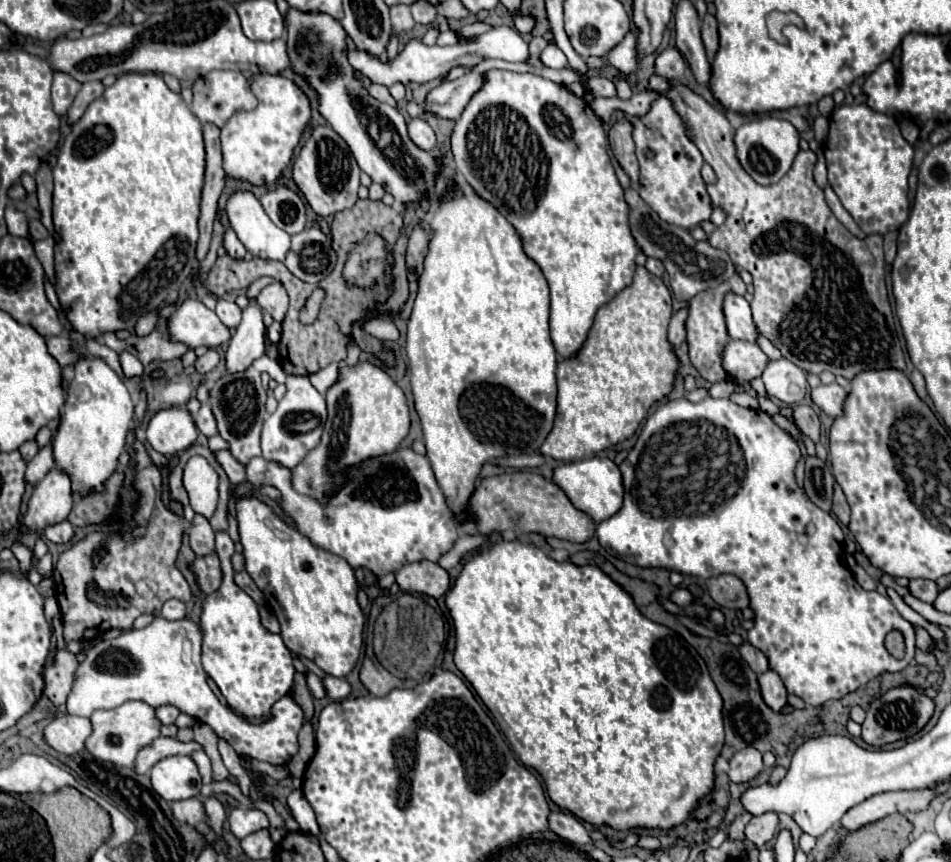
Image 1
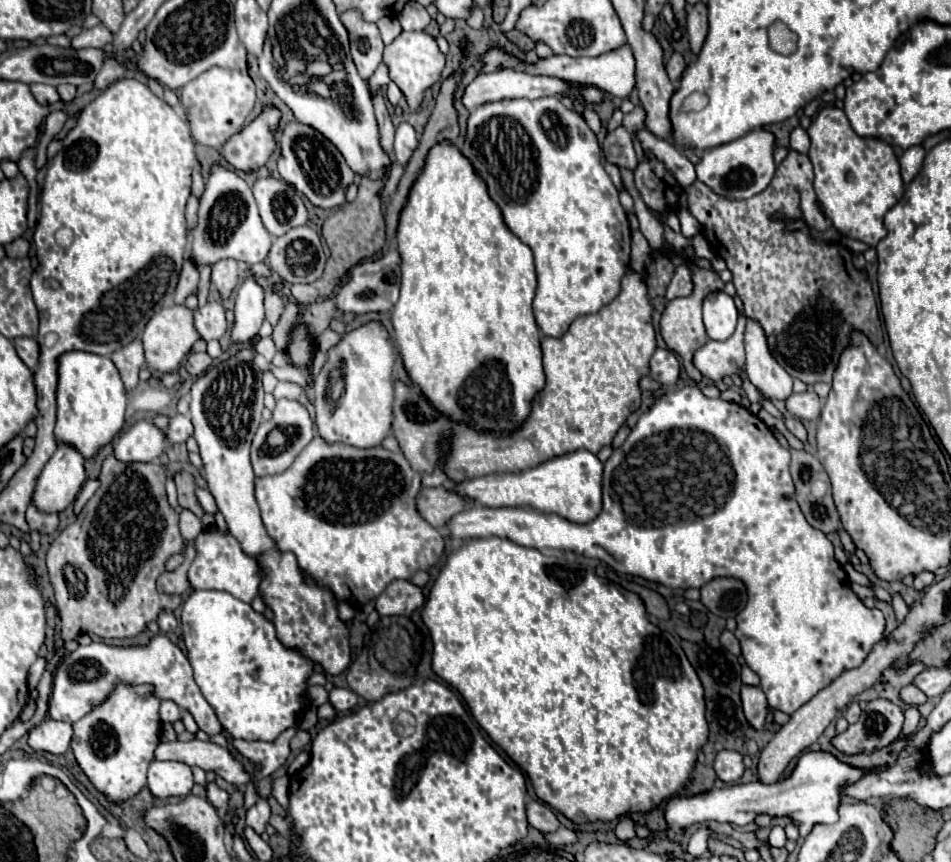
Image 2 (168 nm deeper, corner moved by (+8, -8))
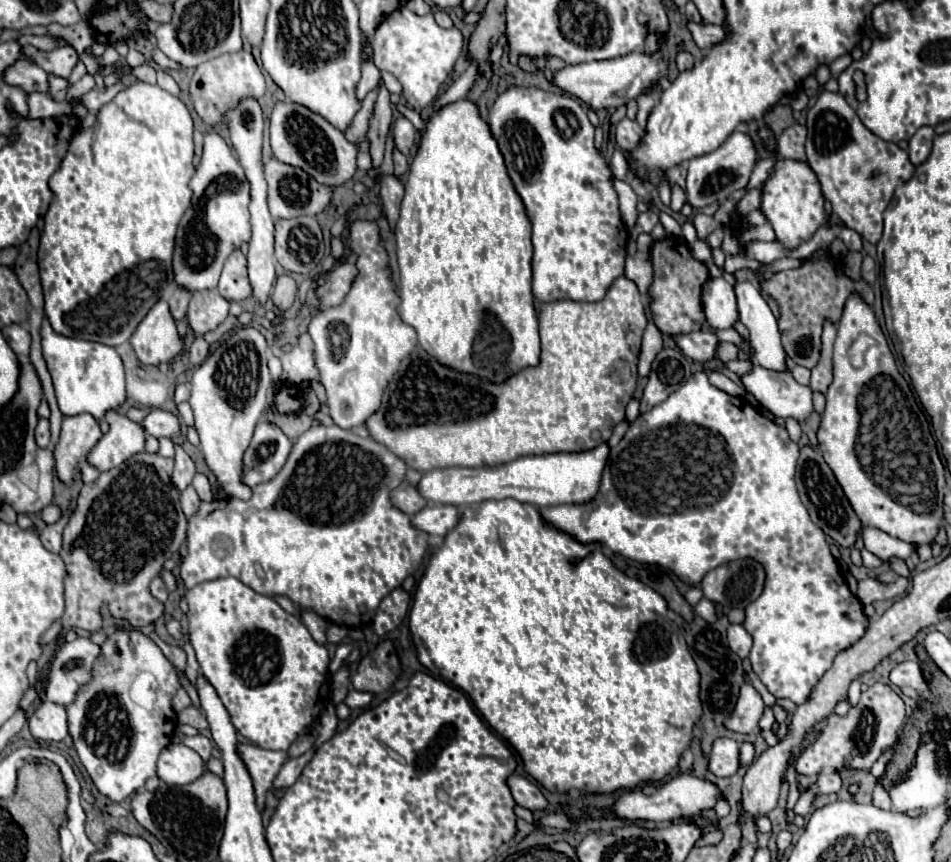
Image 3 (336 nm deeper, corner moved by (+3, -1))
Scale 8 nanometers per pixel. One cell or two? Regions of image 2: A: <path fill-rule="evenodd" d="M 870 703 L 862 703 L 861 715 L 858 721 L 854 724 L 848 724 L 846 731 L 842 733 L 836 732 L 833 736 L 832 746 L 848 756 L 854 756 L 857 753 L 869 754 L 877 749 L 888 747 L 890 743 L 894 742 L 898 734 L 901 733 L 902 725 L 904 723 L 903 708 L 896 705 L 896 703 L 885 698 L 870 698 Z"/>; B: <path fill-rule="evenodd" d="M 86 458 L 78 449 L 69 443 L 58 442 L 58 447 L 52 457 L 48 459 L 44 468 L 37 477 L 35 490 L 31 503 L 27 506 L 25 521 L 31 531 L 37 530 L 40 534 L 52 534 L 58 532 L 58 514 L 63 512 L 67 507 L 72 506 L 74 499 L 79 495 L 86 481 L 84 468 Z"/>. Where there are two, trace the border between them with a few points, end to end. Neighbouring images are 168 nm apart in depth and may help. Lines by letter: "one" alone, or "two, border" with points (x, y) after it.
A: one
B: two, border (31, 502), (41, 510), (57, 514)

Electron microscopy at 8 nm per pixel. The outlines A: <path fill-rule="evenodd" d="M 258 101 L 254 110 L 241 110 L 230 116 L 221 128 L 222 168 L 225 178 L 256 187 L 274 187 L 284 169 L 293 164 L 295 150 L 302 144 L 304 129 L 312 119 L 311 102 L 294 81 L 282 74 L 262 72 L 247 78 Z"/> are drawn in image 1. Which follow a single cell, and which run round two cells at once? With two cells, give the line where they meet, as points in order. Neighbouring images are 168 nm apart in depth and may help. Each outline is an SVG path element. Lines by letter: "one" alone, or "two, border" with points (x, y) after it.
A: one

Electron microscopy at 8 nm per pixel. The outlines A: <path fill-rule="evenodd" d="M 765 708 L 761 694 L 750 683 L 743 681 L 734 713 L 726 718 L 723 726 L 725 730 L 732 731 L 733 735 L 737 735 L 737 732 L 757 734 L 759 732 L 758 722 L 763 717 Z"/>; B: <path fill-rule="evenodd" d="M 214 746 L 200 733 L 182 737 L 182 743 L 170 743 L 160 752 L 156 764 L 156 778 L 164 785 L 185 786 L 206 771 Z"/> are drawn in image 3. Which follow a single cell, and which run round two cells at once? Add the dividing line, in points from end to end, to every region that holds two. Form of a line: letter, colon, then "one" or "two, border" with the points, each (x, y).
A: one
B: two, border (182, 743), (190, 747), (205, 763)

